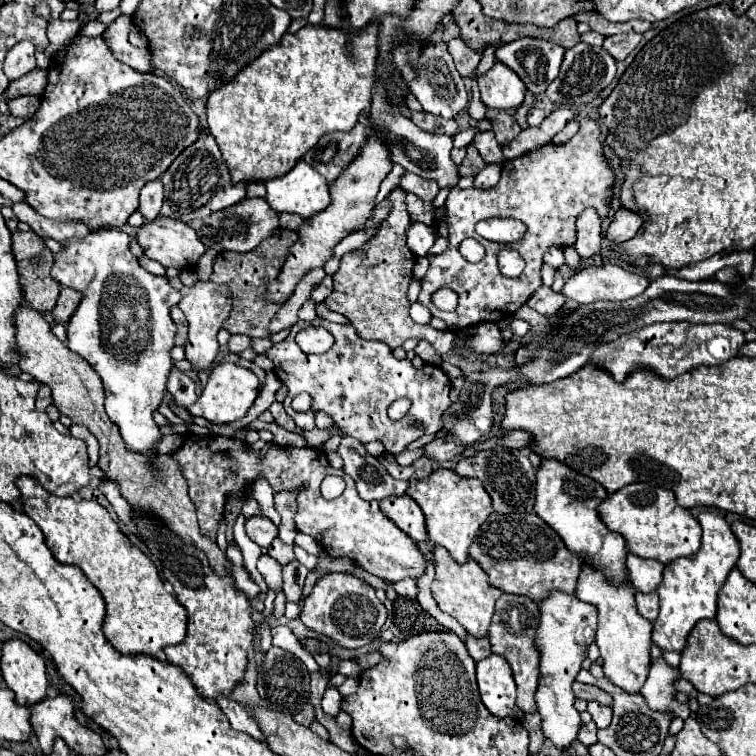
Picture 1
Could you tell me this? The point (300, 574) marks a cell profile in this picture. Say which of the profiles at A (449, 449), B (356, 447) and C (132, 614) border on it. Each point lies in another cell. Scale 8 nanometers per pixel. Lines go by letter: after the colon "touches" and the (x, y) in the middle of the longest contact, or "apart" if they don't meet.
A: apart
B: apart
C: apart

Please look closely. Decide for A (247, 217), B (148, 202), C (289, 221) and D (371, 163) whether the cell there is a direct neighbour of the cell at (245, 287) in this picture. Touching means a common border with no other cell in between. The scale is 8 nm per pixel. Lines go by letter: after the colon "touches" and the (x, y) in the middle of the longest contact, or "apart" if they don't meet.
A: touches (252, 248)
B: apart
C: touches (289, 228)
D: touches (280, 272)

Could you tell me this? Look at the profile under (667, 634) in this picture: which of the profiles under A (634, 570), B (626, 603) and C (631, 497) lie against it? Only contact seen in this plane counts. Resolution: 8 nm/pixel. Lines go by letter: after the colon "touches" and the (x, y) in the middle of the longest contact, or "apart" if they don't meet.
A: touches (661, 579)
B: touches (652, 632)
C: touches (699, 545)

